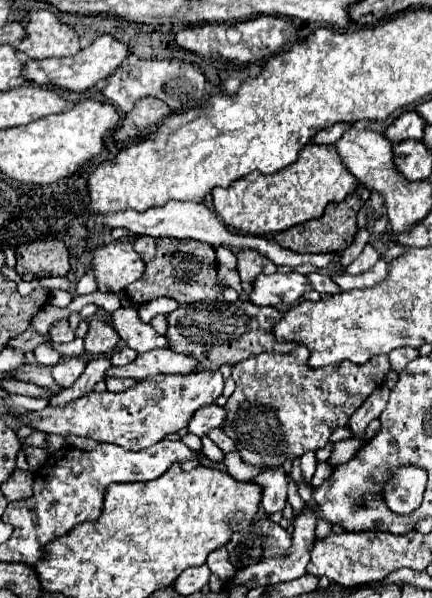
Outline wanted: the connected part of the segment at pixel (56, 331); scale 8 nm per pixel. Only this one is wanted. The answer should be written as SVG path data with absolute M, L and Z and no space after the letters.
M58 321L50 327L50 337L54 343L68 343L74 341L74 331L68 327L68 321Z

